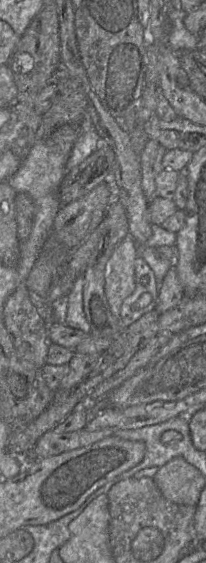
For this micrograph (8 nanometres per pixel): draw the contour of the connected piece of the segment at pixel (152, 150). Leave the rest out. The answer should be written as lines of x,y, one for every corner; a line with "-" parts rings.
149,140
139,156
142,189
149,201
157,197
156,177
164,169
162,161
166,151
159,142

